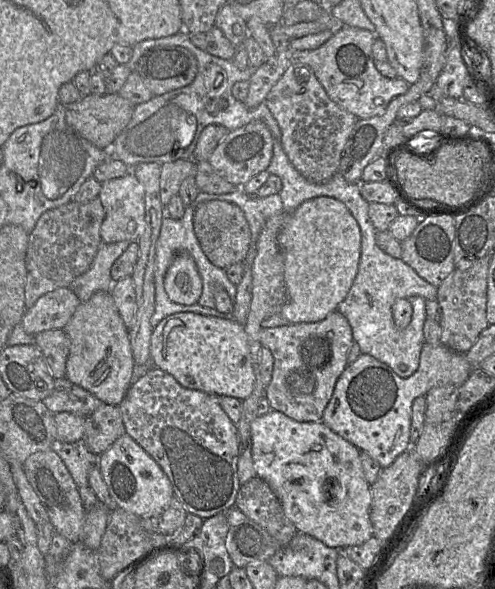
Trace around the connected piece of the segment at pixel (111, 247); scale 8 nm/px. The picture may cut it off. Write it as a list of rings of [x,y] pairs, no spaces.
[[[133,241],[102,242],[89,269],[78,276],[69,286],[81,303],[87,302],[94,293],[110,291],[113,281],[111,267]]]

